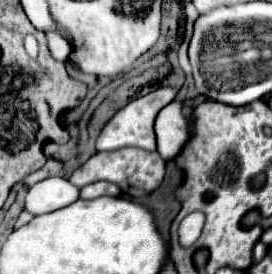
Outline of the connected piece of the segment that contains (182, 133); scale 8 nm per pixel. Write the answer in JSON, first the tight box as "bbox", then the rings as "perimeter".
{"bbox":[156,102,190,144],"perimeter":[[[170,102],[156,118],[158,144],[184,144],[190,136],[188,118],[182,114],[182,102]]]}

